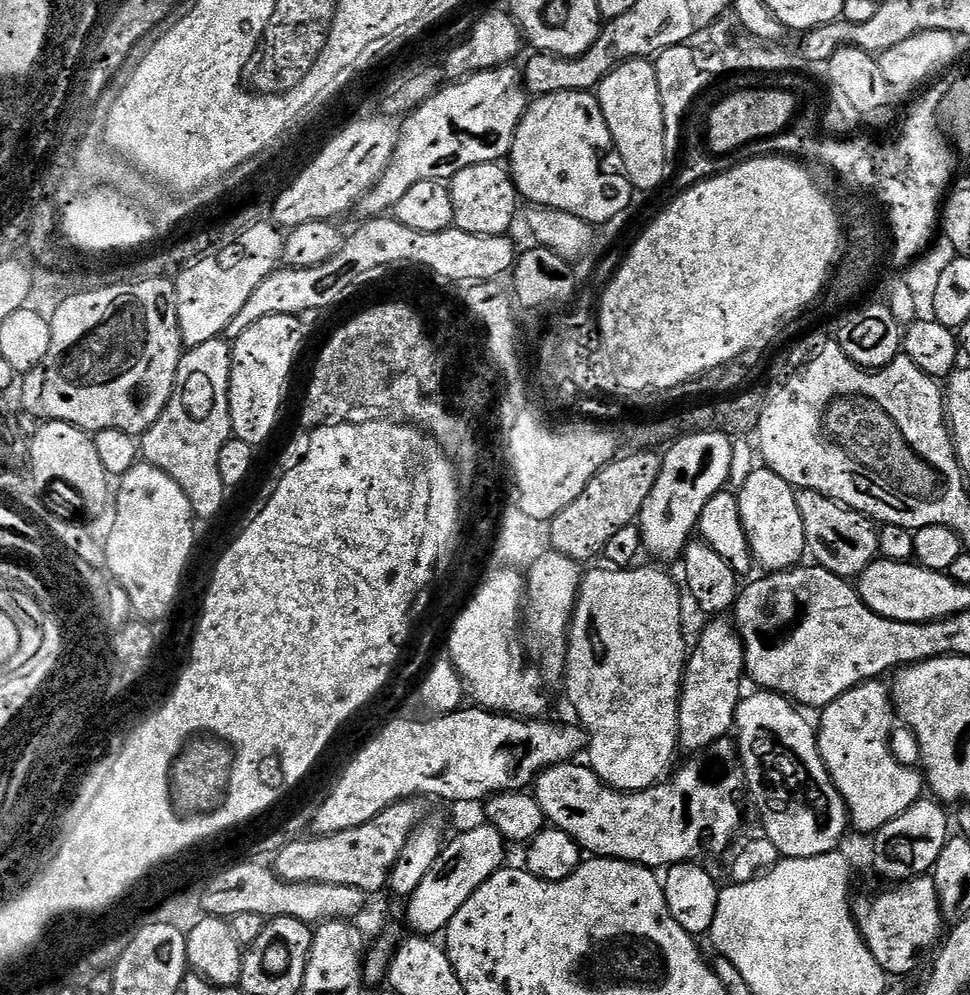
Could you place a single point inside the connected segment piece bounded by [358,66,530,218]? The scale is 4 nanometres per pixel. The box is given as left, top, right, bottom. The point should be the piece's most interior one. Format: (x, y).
(468, 121)

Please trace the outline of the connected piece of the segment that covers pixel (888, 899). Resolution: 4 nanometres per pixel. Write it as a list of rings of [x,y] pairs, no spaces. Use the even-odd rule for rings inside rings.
[[[931,875],[916,876],[913,880],[905,880],[885,888],[888,889],[873,904],[868,900],[855,901],[856,923],[878,966],[882,966],[889,977],[904,978],[900,976],[915,970],[920,952],[937,947],[942,936],[940,927],[945,927],[946,921],[940,912],[938,890]]]

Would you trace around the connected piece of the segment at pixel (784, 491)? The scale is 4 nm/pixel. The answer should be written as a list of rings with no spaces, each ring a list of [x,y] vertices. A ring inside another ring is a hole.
[[[756,466],[745,480],[745,484],[738,488],[740,513],[742,514],[742,526],[746,530],[746,538],[750,542],[752,559],[760,564],[768,572],[782,572],[786,568],[797,567],[800,559],[806,556],[806,534],[802,526],[802,514],[798,514],[798,502],[796,501],[796,489],[788,484],[774,470],[766,466]]]

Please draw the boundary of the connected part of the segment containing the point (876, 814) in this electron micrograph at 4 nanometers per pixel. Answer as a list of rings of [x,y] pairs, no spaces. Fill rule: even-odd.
[[[883,679],[867,680],[865,684],[846,690],[846,694],[834,698],[834,702],[827,704],[819,716],[816,741],[822,754],[822,762],[848,808],[853,829],[875,834],[880,831],[883,824],[898,818],[898,814],[905,812],[925,795],[926,781],[923,775],[917,769],[915,772],[914,769],[900,764],[899,758],[892,753],[892,744],[888,739],[892,736],[894,705],[889,685]]]

